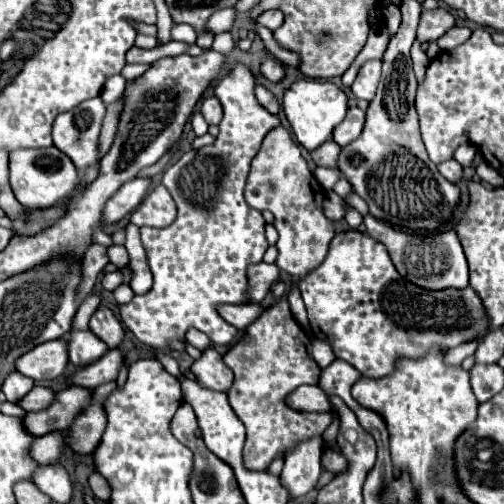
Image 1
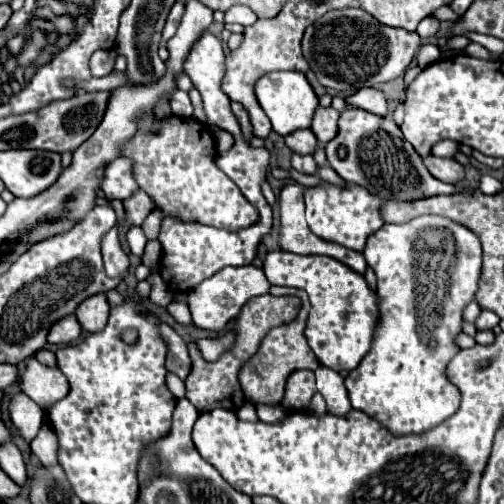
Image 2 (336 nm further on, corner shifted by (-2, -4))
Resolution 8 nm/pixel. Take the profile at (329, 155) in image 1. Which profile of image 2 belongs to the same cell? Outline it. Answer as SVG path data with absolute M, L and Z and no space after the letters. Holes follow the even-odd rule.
M302 129L300 133L292 133L292 137L284 137L286 145L298 155L312 155L318 149L318 139L312 129Z

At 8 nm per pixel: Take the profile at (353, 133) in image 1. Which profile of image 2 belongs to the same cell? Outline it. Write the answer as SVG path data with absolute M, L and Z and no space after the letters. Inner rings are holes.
M332 107L316 109L316 117L312 121L312 131L320 143L328 143L338 135L338 119L340 119L340 113Z

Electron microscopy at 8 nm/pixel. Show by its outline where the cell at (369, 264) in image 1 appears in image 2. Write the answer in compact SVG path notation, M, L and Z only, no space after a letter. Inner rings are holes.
M272 251L264 259L264 273L272 285L298 287L310 297L312 309L306 325L306 339L318 361L334 371L352 371L370 351L380 319L378 293L372 291L362 273L326 255L294 255Z

